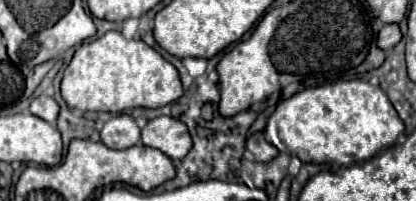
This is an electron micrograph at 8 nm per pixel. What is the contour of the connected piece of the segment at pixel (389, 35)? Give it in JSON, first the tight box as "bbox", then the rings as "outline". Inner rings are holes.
{"bbox":[378,25,400,51],"outline":[[[384,25],[378,33],[378,49],[390,51],[398,41],[400,41],[400,29],[398,25]]]}

